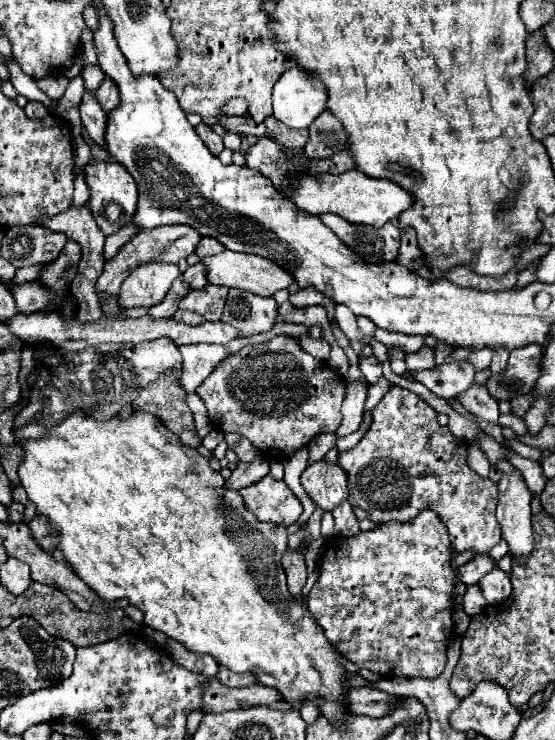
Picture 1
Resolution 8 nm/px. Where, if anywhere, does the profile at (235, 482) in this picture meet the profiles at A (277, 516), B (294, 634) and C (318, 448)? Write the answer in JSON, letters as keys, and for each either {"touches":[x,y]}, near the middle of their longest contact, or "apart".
{"A":{"touches":[254,482]},"B":{"touches":[229,487]},"C":"apart"}

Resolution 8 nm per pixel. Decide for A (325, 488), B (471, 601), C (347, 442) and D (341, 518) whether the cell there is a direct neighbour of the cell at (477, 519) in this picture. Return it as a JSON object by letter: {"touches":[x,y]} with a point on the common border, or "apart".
{"A":{"touches":[347,478]},"B":"apart","C":{"touches":[362,437]},"D":{"touches":[353,510]}}

